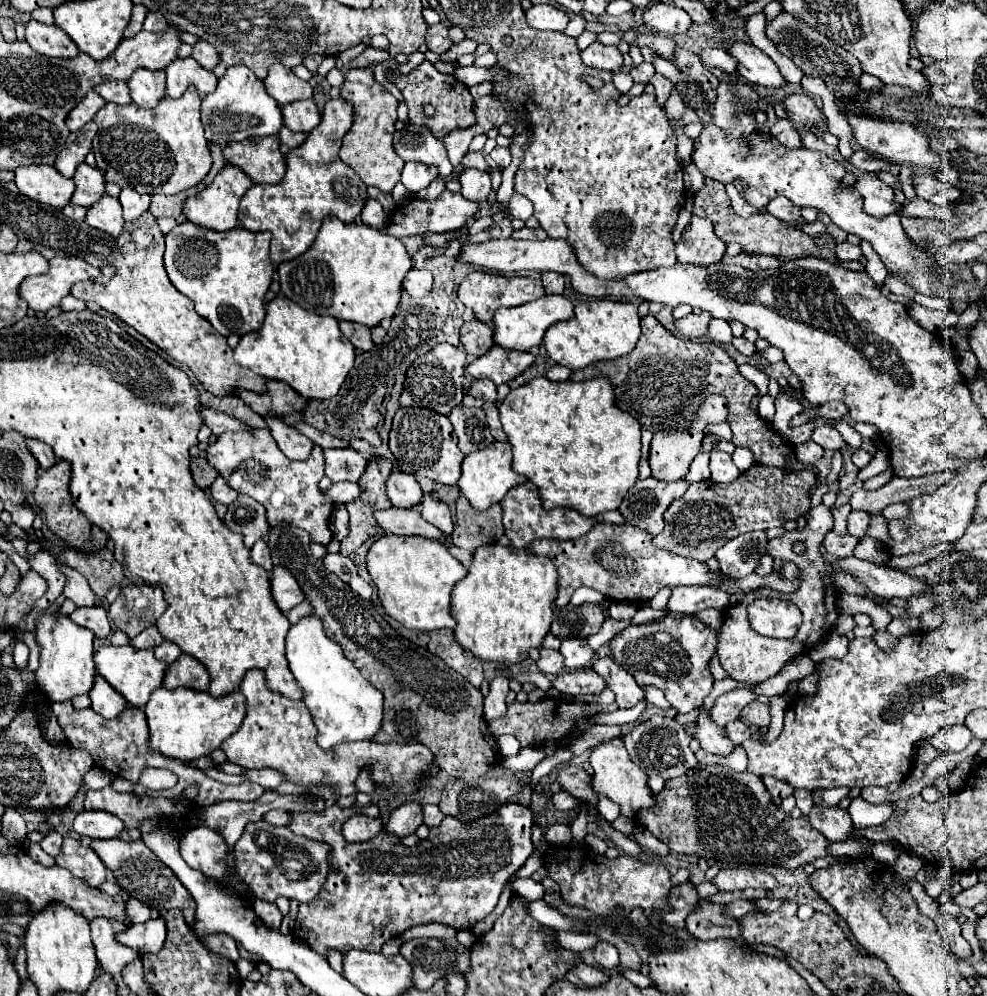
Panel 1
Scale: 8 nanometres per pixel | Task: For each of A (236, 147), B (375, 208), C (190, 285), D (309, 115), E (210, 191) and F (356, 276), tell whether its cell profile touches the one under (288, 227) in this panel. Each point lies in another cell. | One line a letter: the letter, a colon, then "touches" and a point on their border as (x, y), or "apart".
A: touches (277, 182)
B: touches (362, 208)
C: touches (269, 244)
D: touches (319, 122)
E: touches (239, 204)
F: touches (317, 234)

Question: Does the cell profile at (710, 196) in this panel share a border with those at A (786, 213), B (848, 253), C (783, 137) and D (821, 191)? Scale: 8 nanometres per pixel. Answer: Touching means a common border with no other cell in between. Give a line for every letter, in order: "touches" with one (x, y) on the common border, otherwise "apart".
A: touches (778, 218)
B: touches (836, 252)
C: apart
D: touches (716, 180)

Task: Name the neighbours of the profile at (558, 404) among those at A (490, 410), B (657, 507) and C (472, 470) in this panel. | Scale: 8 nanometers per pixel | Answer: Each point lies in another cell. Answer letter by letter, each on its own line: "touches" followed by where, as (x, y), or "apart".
A: touches (500, 421)
B: touches (627, 493)
C: touches (512, 465)

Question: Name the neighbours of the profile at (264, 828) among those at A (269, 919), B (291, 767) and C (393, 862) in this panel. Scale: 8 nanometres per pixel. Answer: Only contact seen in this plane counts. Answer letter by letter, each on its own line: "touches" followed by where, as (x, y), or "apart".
A: touches (264, 899)
B: apart
C: touches (326, 859)

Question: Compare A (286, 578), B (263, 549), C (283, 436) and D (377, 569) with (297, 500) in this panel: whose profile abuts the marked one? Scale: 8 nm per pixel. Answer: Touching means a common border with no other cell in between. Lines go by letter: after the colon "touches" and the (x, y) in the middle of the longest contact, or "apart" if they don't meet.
A: apart
B: apart
C: touches (283, 452)
D: apart

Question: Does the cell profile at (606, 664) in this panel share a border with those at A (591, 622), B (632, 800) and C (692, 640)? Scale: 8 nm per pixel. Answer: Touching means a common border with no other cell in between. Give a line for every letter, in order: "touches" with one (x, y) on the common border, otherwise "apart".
A: apart
B: apart
C: touches (627, 671)

